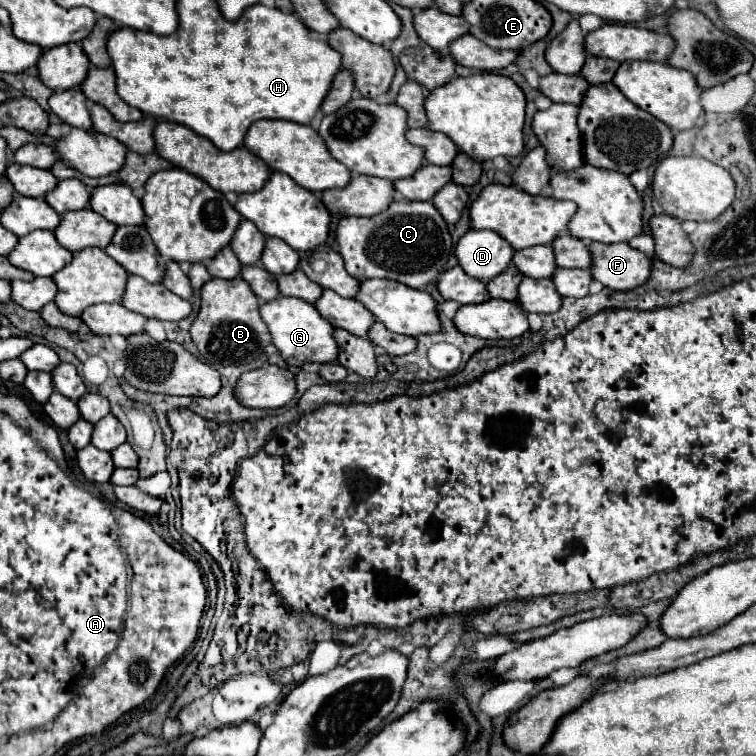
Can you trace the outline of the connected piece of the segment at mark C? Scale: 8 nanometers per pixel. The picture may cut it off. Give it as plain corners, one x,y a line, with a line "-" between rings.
398,200
376,216
342,218
336,230
336,240
348,274
360,282
368,278
386,278
412,288
436,284
436,278
442,274
444,264
452,254
448,224
440,218
440,212
432,202

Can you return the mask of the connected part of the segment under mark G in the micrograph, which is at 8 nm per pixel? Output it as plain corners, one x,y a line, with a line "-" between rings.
280,296
260,306
260,316
268,324
272,342
276,344
276,348
282,352
282,358
290,366
302,366
302,362
306,360
324,364
324,362
334,362
338,358
334,326
326,318
322,318
322,314
314,308
316,308
314,304
288,296

